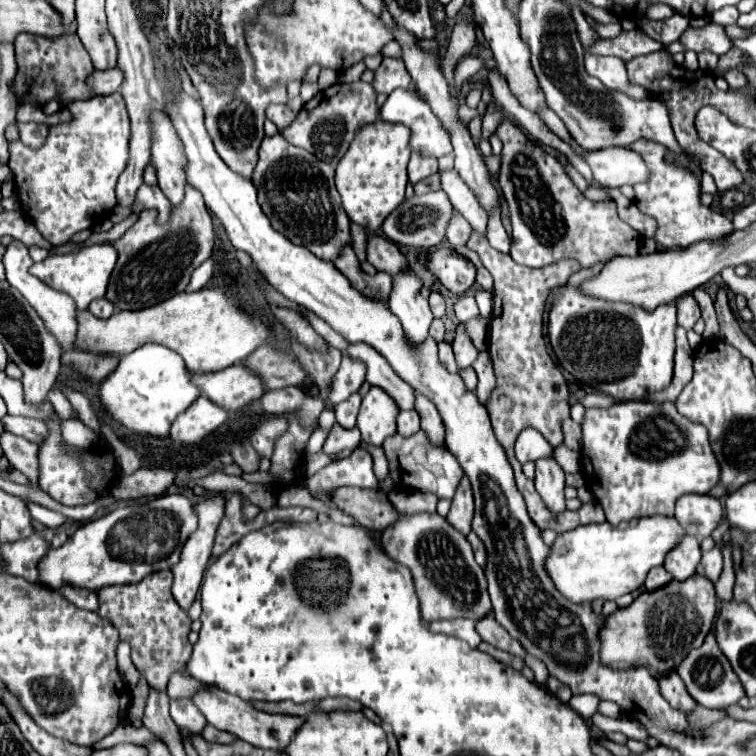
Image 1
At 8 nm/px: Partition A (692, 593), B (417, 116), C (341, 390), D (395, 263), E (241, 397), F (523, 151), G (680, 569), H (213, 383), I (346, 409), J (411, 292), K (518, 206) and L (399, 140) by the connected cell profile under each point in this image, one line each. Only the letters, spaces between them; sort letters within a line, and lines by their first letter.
A
B
C
D
E H
F K
G
I
J
L

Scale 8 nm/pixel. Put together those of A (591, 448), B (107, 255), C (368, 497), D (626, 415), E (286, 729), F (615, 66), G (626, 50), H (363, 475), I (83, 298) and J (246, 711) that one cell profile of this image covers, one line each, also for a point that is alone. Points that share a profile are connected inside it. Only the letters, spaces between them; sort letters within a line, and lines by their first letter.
A D
B I
C
E J
F
G
H

